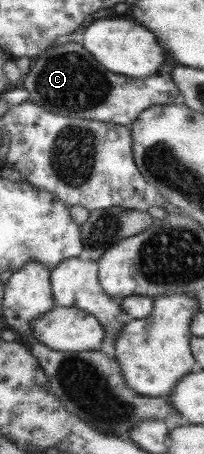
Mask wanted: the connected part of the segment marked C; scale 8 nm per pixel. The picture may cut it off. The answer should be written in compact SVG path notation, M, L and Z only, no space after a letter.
M72 41L68 44L52 46L41 52L32 60L30 72L22 80L24 90L30 94L30 102L48 108L48 112L58 116L71 116L84 120L97 120L98 122L111 122L120 126L129 126L136 117L145 109L154 105L183 104L177 84L172 80L171 72L175 63L169 60L165 62L156 74L148 78L130 78L107 71L81 44Z

